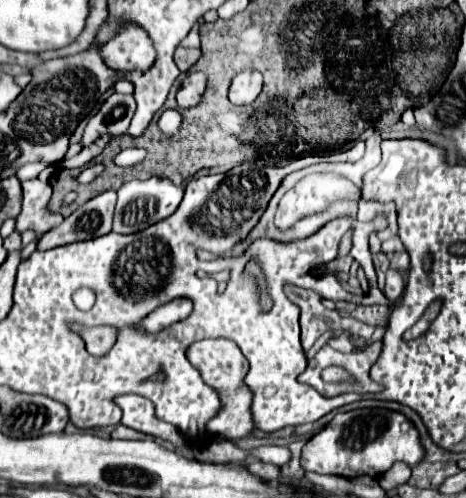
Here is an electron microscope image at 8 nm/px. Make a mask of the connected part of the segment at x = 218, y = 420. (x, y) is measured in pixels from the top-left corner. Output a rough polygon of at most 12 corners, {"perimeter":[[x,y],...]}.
{"perimeter":[[203,339],[187,359],[219,393],[207,423],[221,439],[253,431],[249,363],[229,339]]}

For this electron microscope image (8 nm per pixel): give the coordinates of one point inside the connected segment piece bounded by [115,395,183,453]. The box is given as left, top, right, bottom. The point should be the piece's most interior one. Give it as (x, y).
(138, 412)

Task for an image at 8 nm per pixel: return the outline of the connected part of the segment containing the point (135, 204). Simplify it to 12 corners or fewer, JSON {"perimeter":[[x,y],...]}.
{"perimeter":[[129,181],[117,191],[115,233],[139,233],[169,215],[183,187]]}

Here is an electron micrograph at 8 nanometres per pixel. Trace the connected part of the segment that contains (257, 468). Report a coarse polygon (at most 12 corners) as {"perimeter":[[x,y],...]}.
{"perimeter":[[255,461],[247,465],[253,475],[275,481],[279,467],[271,463]]}

